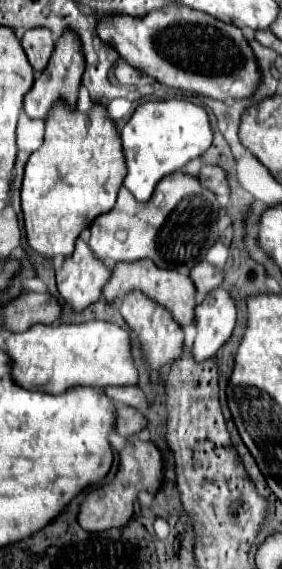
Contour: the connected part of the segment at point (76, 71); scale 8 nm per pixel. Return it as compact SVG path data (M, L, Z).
M69 33L69 37L61 37L55 45L53 57L51 57L45 73L37 75L31 91L25 95L27 117L47 121L47 115L51 113L53 105L63 103L63 101L73 109L73 105L77 103L77 93L79 93L79 85L81 85L83 67L85 67L85 61L81 57L81 49L77 49L77 37L73 37L73 33Z

